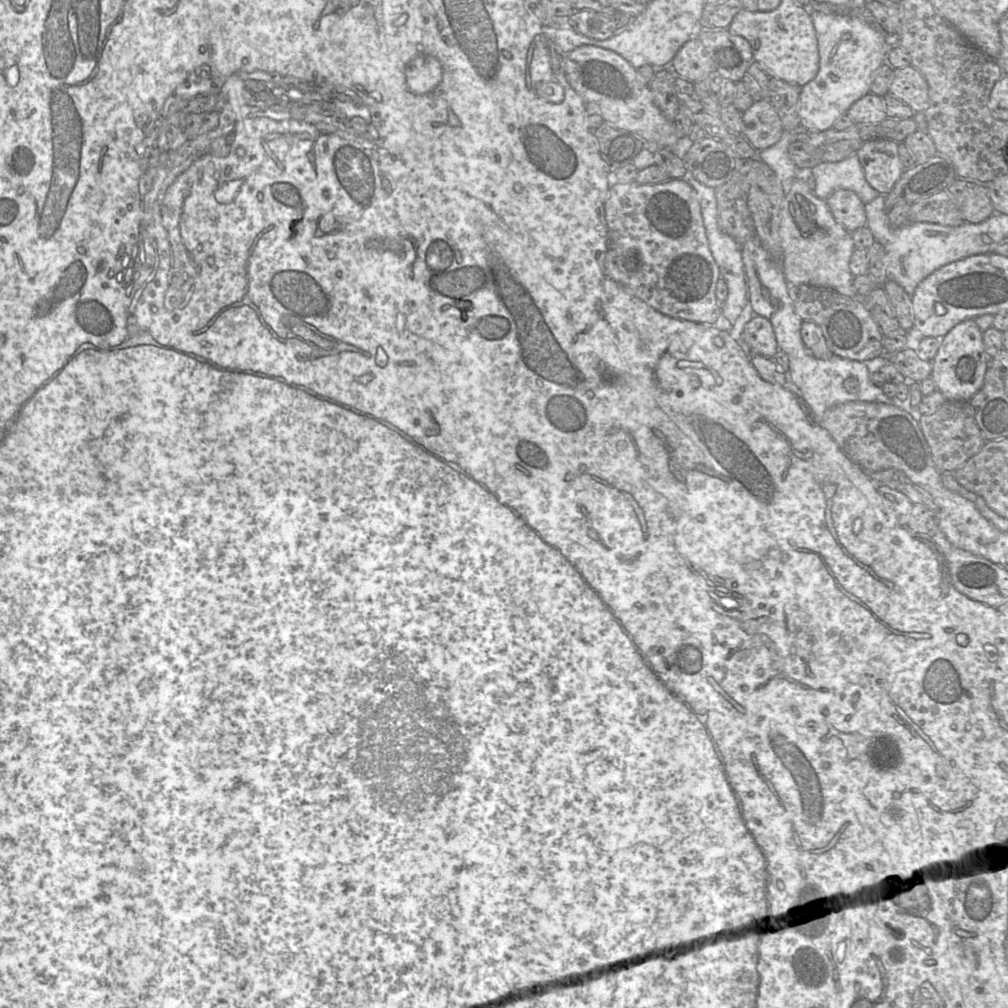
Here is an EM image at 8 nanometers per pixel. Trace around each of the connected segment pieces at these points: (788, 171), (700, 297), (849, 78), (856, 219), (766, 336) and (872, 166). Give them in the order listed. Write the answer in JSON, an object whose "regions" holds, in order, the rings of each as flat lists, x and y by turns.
{"regions":[[[784,130,776,144,758,151,757,158,767,164,781,182,788,179,803,179,808,183,812,191,811,169,798,168,789,158,788,146,791,143,791,137,792,131]],[[670,179,661,184,612,182,603,212,607,235,605,270,612,280,648,307,672,319,710,324,717,321,723,307,716,295,721,274,709,248,696,192,686,181]],[[810,11,818,40,819,71,813,80,801,87,798,114,801,126,825,131,831,129,854,102,870,93,875,73,887,63,891,41,884,32,861,18]],[[838,189,825,202,834,219,848,232,866,227,865,204,853,191]],[[755,315,744,326,743,337,752,350,772,359,779,351,772,324,769,319]],[[872,139,856,152,865,178,880,194,888,194,904,172,898,154,899,143,887,139]]]}

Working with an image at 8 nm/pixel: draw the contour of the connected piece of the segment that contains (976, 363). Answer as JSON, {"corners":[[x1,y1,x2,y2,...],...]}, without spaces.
{"corners":[[974,319,955,325,942,337,939,350,932,362,930,378,947,400,969,401,982,387,985,373,990,366,982,339,982,331]]}

